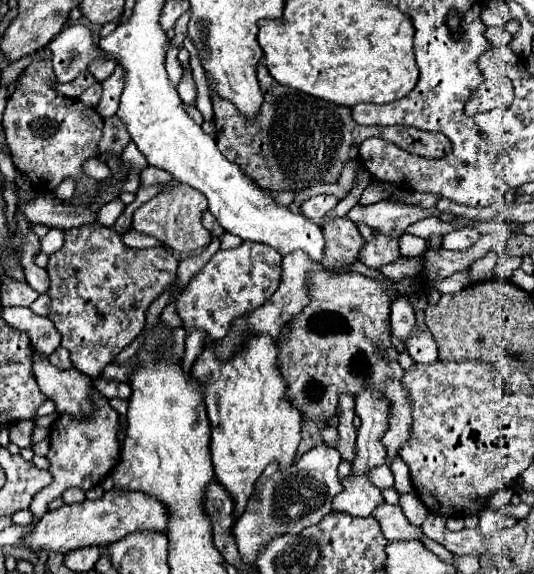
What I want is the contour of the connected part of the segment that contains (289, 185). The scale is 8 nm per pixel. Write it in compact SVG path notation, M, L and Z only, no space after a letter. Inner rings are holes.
M260 62L258 64L258 82L264 94L264 104L260 106L258 114L248 118L236 110L236 106L218 94L212 96L212 106L214 106L214 126L216 126L216 144L220 152L230 160L240 166L240 170L250 176L260 188L280 192L280 190L302 190L310 188L316 184L330 184L340 178L342 166L358 156L360 144L370 137L384 138L412 154L424 156L424 158L442 158L452 150L450 140L440 134L440 132L426 132L418 130L412 126L360 126L352 120L352 112L346 106L338 106L326 100L318 100L314 96L308 96L304 92L298 92L294 88L278 84L268 68Z

